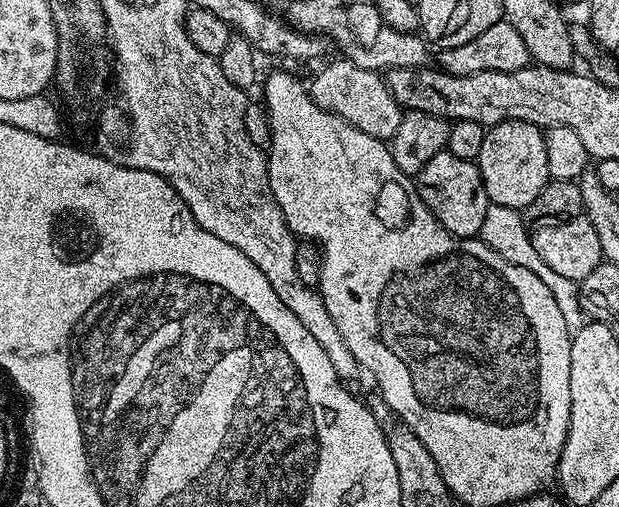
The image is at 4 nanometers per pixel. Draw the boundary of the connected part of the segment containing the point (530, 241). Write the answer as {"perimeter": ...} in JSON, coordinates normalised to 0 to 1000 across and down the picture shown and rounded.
{"perimeter":[[[788,400],[784,414],[784,438],[777,438],[772,471],[779,473],[784,485],[790,485],[790,493],[809,501],[809,509],[816,509],[816,517],[829,517],[829,525],[848,525],[848,533],[855,533],[855,540],[868,540],[868,548],[874,548],[874,556],[880,556],[880,564],[887,564],[887,580],[893,580],[893,588],[900,588],[900,604],[913,627],[913,643],[924,659],[942,645],[945,607],[939,598],[937,570],[935,576],[929,570],[934,568],[931,554],[906,548],[906,540],[897,538],[887,525],[880,525],[880,517],[874,517],[874,501],[868,501],[859,460],[850,438],[845,436],[845,420],[840,412]]]}

